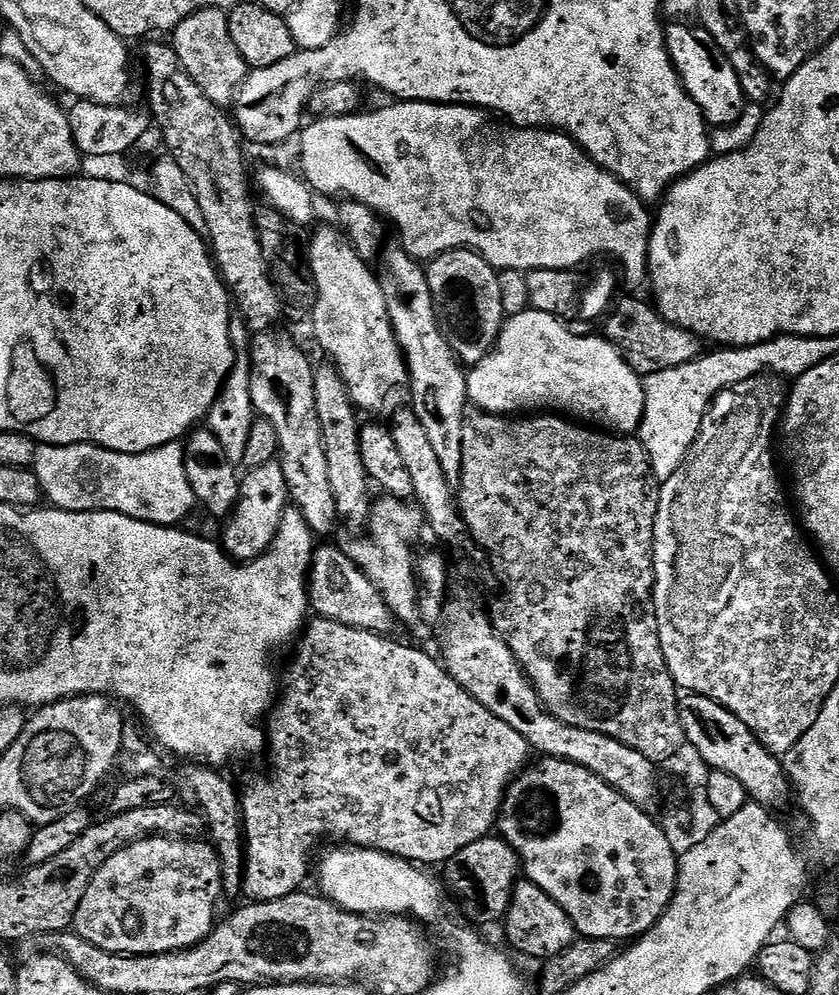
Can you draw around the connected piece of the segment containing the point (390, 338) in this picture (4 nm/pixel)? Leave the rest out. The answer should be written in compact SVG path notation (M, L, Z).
M332 226L332 228L320 228L313 234L312 240L310 236L310 243L306 248L306 263L312 270L312 277L316 283L316 307L312 309L310 313L310 319L312 319L312 332L316 335L316 340L320 343L320 348L329 356L331 363L340 370L340 377L346 382L348 387L348 393L352 399L352 403L356 405L357 409L363 410L364 408L368 412L376 412L384 404L384 399L388 396L388 391L391 388L396 388L399 384L402 386L408 384L408 367L404 364L404 356L400 352L400 347L396 341L396 335L392 329L392 323L390 322L390 314L388 313L388 307L386 306L386 294L382 290L377 273L372 273L369 265L362 258L358 258L358 254L354 250L354 246L349 242L341 233L339 227Z

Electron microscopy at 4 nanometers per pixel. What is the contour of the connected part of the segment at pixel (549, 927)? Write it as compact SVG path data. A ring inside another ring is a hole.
M524 878L512 891L512 901L508 906L508 915L502 921L508 940L524 956L533 956L537 962L543 962L562 954L570 947L578 933L570 914L547 896L540 887Z

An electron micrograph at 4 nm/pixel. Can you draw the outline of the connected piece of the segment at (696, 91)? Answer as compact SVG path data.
M668 24L664 30L664 41L668 47L668 57L672 59L684 89L690 98L694 98L709 125L715 129L730 127L738 122L746 105L744 91L738 82L738 74L734 74L734 66L730 66L726 54L718 50L714 38L710 38L706 29Z

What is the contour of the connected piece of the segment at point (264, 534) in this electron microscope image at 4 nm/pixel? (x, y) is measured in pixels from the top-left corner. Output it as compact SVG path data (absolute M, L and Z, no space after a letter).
M276 460L266 466L247 469L240 481L240 497L236 511L227 521L222 547L231 559L237 562L251 562L264 555L280 535L280 527L290 507L288 483L282 466Z

